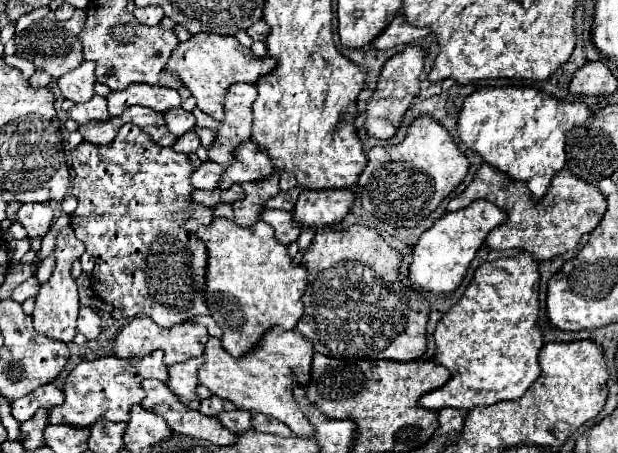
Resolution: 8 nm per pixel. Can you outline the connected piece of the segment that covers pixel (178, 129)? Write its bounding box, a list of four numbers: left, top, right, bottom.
[165,108,195,136]

